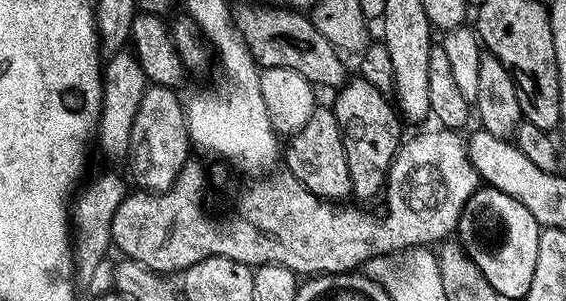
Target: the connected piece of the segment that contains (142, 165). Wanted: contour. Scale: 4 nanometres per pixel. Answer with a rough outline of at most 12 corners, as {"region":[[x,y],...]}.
{"region":[[147,87],[128,163],[139,189],[166,192],[191,159],[183,101]]}

